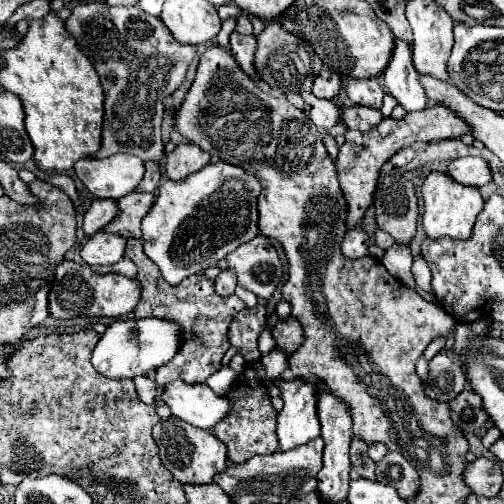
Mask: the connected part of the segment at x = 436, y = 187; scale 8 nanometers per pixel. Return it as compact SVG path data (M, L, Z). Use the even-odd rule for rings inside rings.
M430 173L428 179L424 181L422 197L424 197L422 225L424 225L424 231L430 239L440 239L440 237L470 239L474 221L484 207L484 199L478 189L464 187L464 185L448 179L444 173Z

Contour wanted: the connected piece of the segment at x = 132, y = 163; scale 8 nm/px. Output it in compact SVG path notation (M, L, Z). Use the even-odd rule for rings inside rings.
M124 153L106 159L82 159L74 165L74 173L94 197L120 199L142 181L144 161Z

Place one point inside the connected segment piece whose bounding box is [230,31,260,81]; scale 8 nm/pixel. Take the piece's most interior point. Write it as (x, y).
(243, 46)

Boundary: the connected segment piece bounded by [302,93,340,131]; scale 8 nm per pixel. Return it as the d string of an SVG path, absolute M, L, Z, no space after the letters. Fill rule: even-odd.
M302 93L304 101L312 107L310 111L310 119L316 123L316 127L320 131L328 131L330 127L338 125L340 121L340 109L332 103L332 101L324 101L324 99L318 99L316 95L312 93Z

